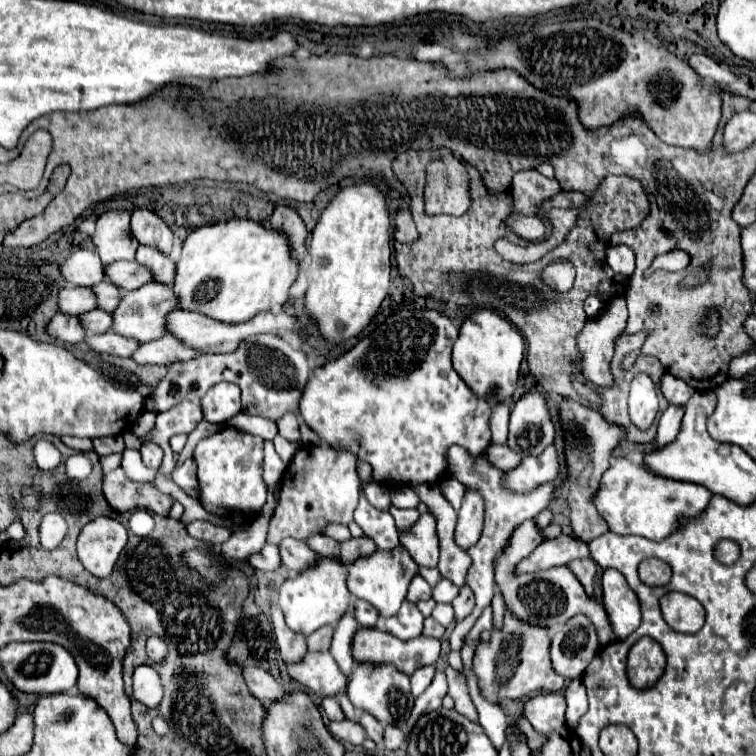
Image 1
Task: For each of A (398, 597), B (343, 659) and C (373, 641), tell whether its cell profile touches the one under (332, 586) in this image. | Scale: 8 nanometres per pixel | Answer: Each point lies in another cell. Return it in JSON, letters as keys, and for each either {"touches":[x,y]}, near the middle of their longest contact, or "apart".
{"A":{"touches":[346,583]},"B":{"touches":[340,618]},"C":"apart"}

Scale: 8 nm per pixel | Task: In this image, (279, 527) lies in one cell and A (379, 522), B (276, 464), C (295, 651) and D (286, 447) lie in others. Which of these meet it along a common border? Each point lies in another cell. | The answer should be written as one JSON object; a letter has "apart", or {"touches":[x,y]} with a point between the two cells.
{"A":{"touches":[357,502]},"B":{"touches":[283,474]},"C":"apart","D":{"touches":[292,457]}}

